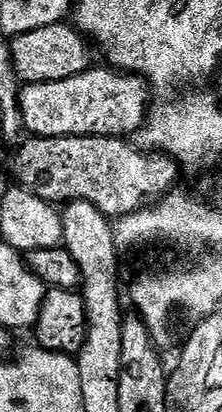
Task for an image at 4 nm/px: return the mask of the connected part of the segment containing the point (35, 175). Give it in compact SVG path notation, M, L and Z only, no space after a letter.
M55 136L55 144L31 144L19 160L19 172L23 172L20 185L28 192L48 202L63 200L87 200L106 217L118 218L144 207L147 201L162 197L175 180L176 161L162 154L138 152L126 139L113 136Z

